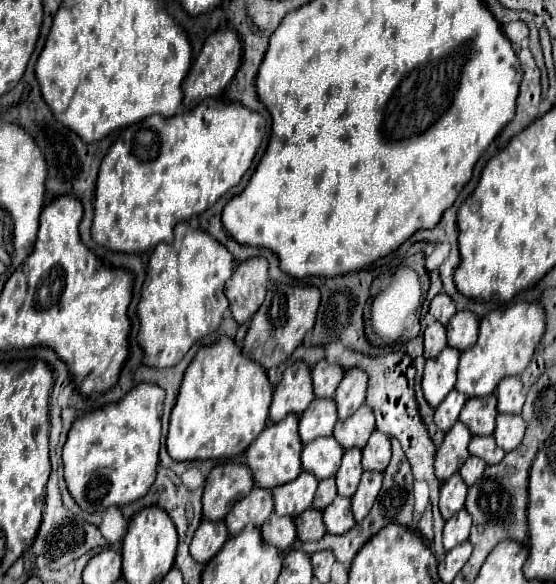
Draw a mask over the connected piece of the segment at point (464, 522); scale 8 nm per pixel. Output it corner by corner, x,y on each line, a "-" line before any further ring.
466,509
458,511
452,519
446,521
444,525
444,535
442,535
442,545
446,551
454,549
456,545
464,543
470,535
470,525
472,525
472,517

